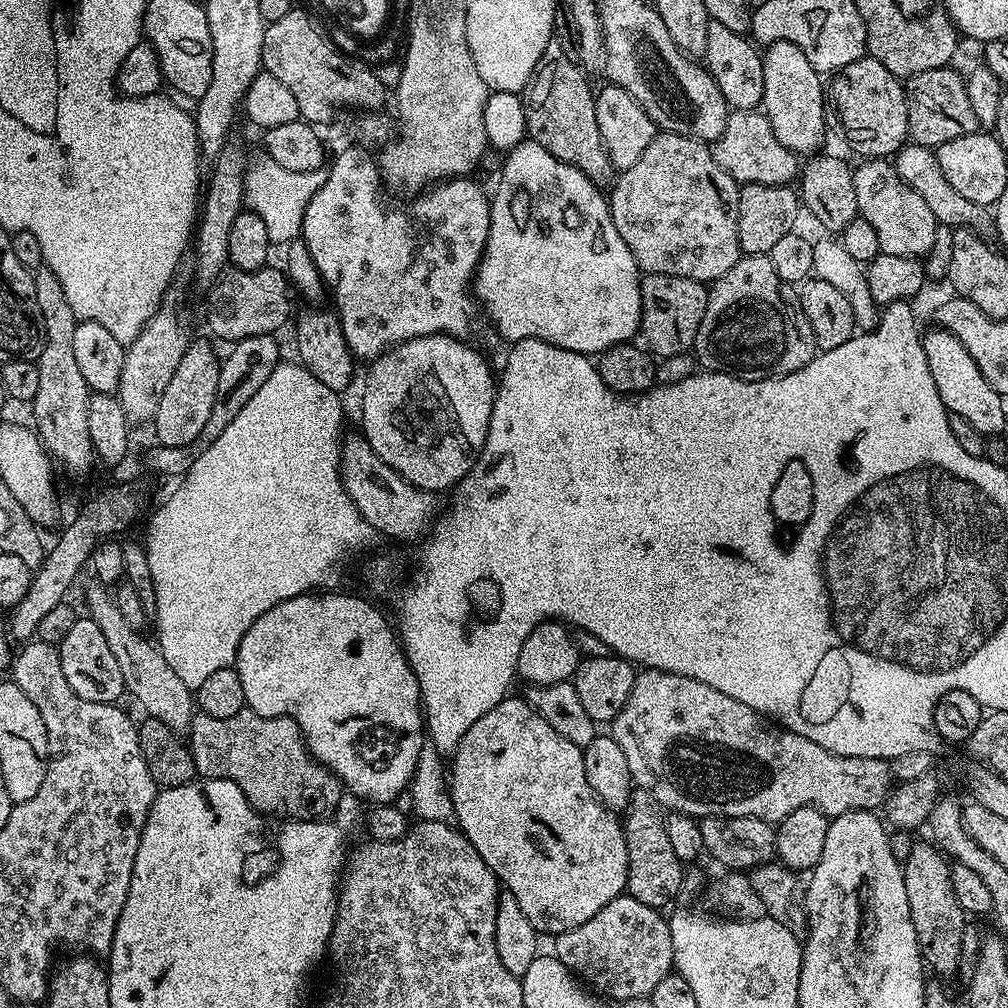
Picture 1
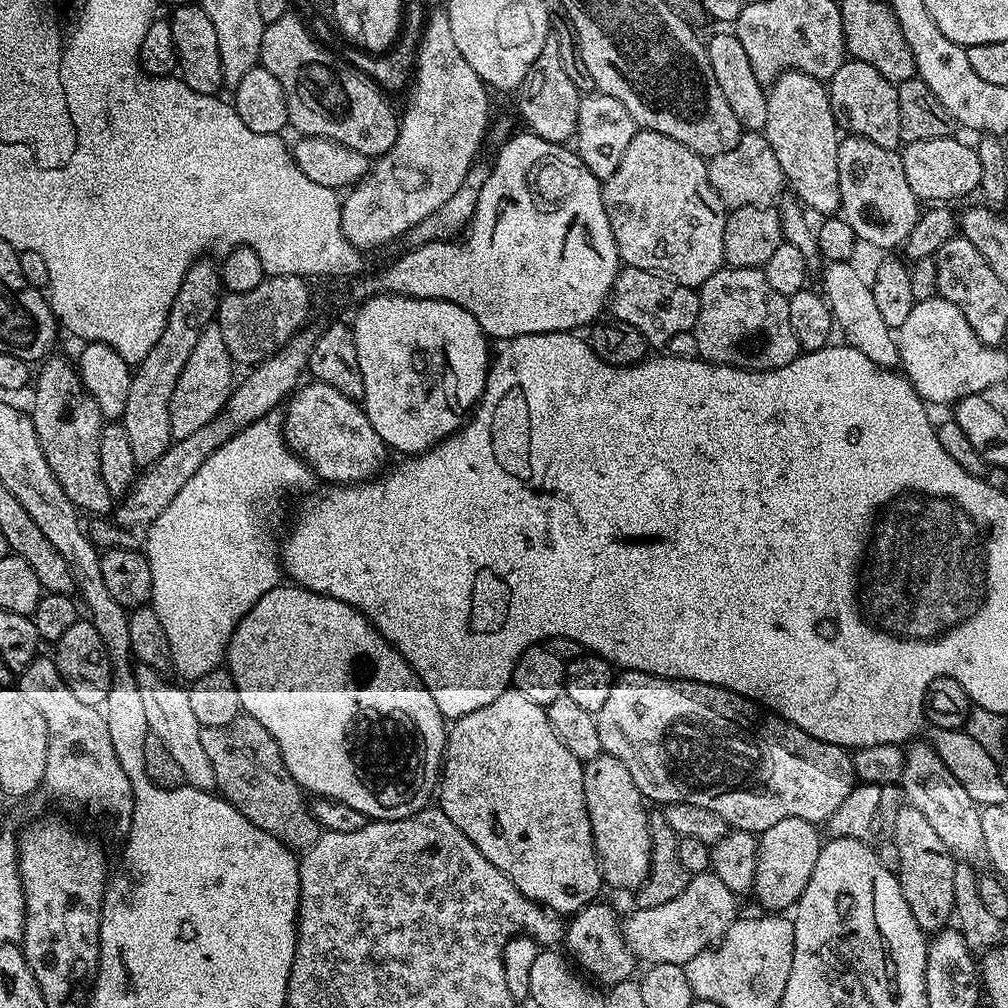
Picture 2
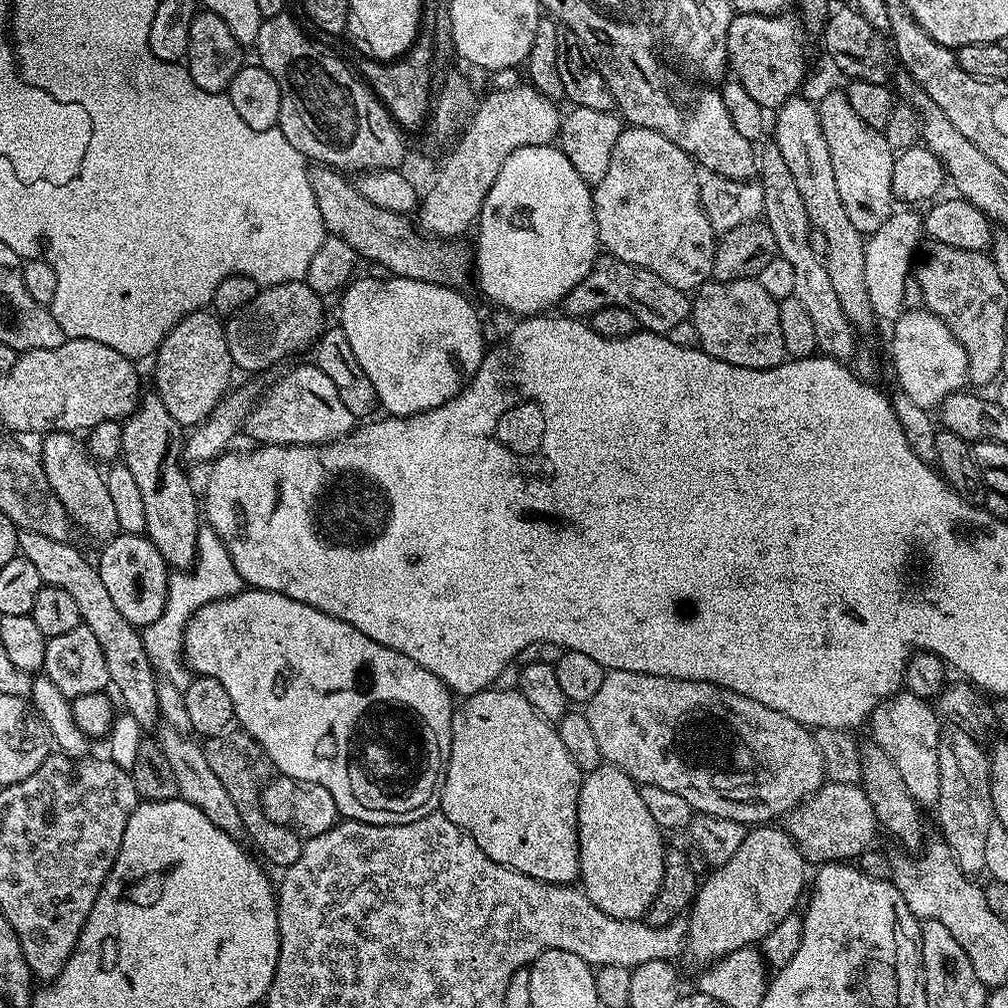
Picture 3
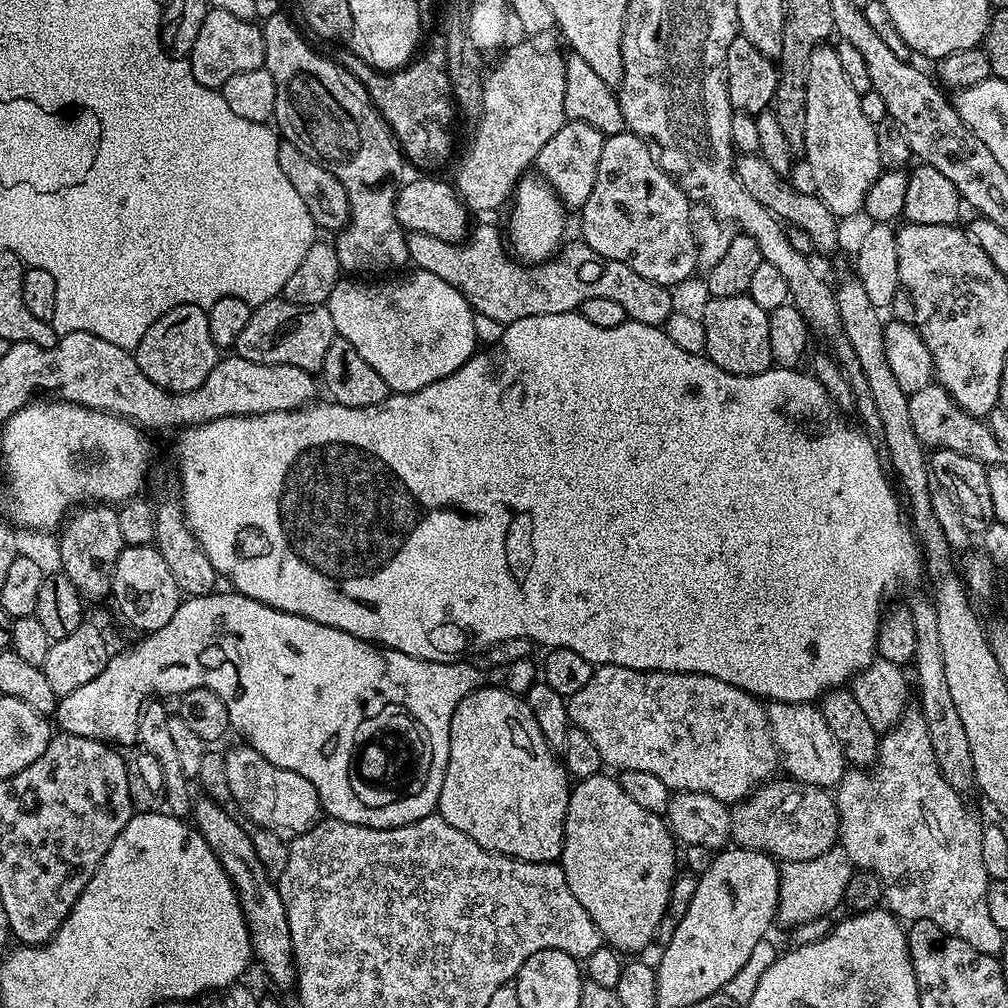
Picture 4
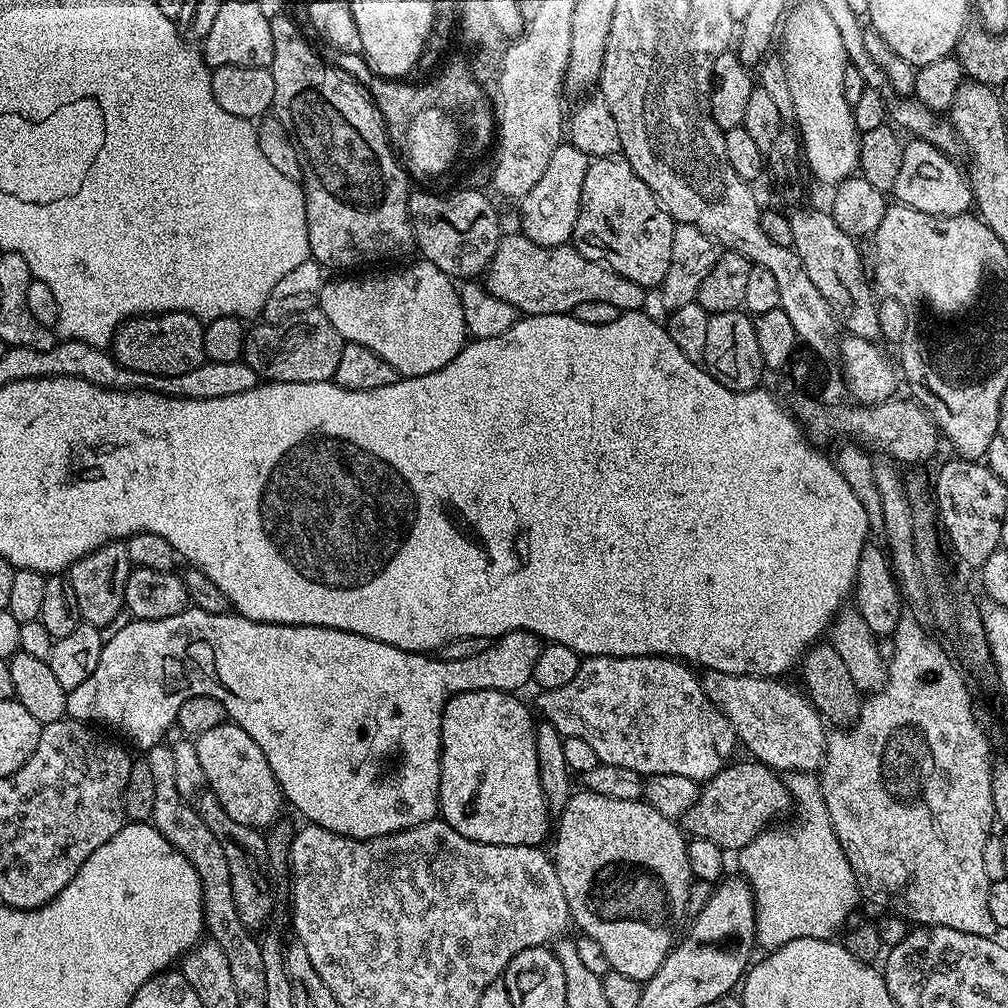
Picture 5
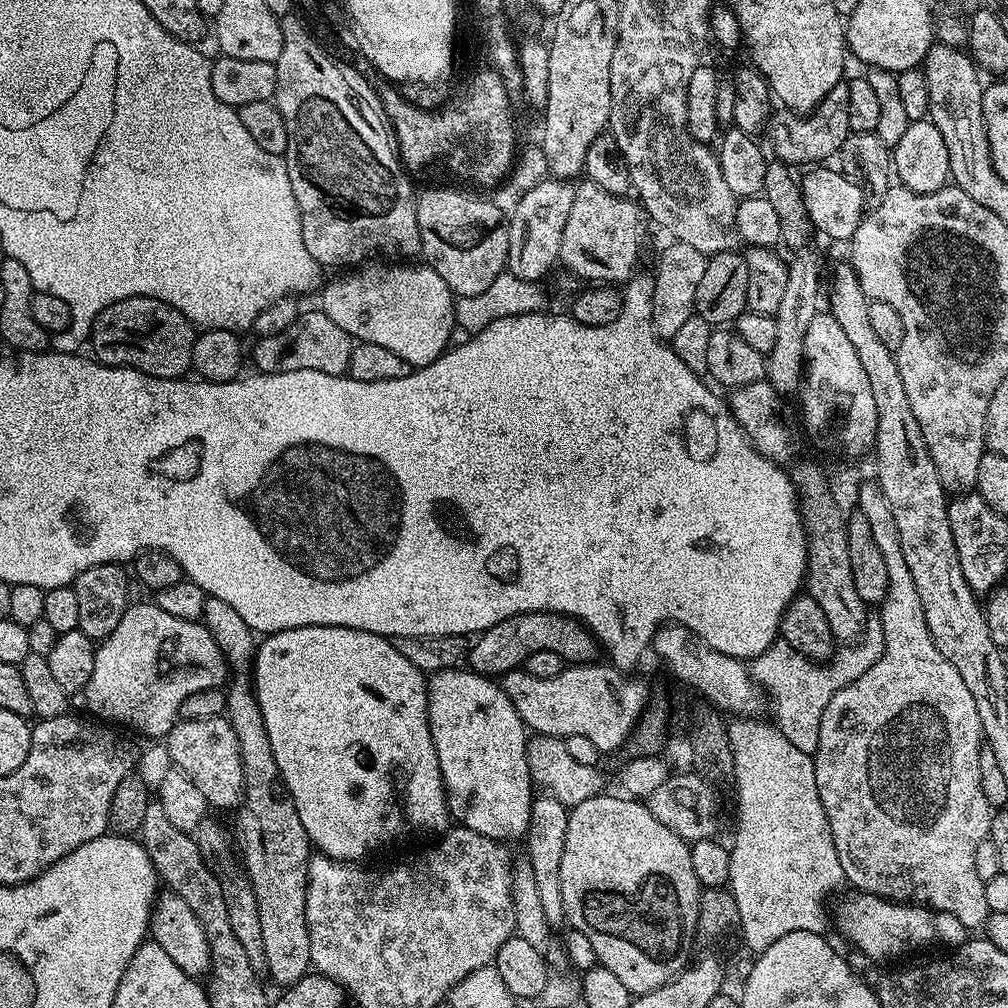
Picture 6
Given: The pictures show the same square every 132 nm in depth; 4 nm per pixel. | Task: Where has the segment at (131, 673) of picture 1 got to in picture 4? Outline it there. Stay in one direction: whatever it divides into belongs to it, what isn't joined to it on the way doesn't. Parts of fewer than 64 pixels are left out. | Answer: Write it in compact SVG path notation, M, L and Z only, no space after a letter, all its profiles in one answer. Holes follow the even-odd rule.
M200 798L193 803L190 816L194 827L204 835L218 862L222 862L222 870L226 870L230 882L236 887L244 921L248 923L248 933L252 936L253 957L258 964L260 960L265 974L278 987L291 989L294 984L294 965L286 906L280 897L277 881L270 874L266 874L262 862L258 862L258 854L254 854L254 842L250 842L245 825L239 819L236 821L228 810L216 800Z

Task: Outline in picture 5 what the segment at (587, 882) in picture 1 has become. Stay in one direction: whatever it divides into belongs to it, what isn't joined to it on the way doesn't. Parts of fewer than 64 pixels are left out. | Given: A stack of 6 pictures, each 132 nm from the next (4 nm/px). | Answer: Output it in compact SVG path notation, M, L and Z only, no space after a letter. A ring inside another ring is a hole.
M493 688L449 695L440 731L439 815L466 838L483 844L540 846L550 836L550 813L538 778L538 750L534 750L534 719L519 695Z

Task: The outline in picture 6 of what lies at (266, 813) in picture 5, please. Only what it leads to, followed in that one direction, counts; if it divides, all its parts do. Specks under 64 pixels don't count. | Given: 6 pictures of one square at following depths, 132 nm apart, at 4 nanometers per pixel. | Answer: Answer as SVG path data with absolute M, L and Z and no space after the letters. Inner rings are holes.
M227 715L201 720L177 719L168 731L166 743L173 765L194 778L194 786L202 790L213 809L241 807L244 798L242 754L238 734L234 734Z

